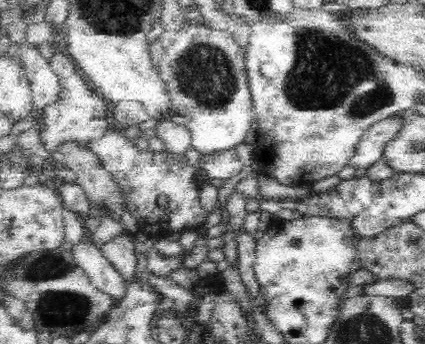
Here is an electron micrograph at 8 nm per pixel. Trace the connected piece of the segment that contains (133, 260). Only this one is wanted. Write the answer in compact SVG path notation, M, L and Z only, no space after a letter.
M125 232L99 247L102 256L114 267L123 281L132 282L136 280L137 255L135 241L136 237L134 235Z

